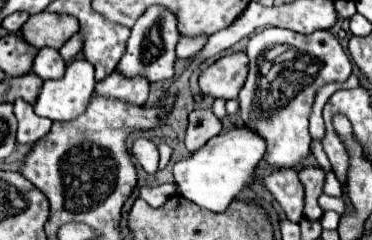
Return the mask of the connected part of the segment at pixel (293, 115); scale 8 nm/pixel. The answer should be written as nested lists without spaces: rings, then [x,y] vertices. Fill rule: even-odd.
[[[266,28],[250,38],[244,54],[250,64],[248,78],[238,94],[242,124],[266,140],[264,160],[270,166],[296,168],[310,154],[308,118],[318,90],[330,82],[346,82],[352,62],[332,30],[302,36],[284,28]]]

